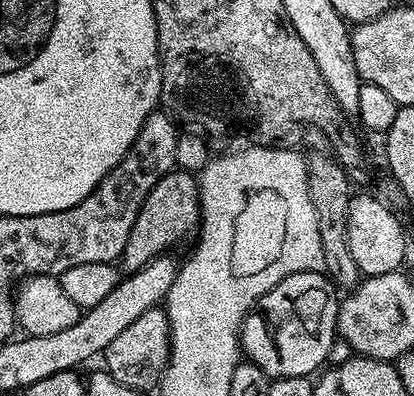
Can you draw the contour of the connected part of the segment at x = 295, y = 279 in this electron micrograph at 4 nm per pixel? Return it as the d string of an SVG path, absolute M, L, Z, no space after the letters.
M324 272L287 275L278 285L271 287L267 295L260 297L257 308L246 315L241 328L241 348L244 356L254 361L271 379L309 377L316 374L326 364L328 352L337 337L338 308L338 290Z

